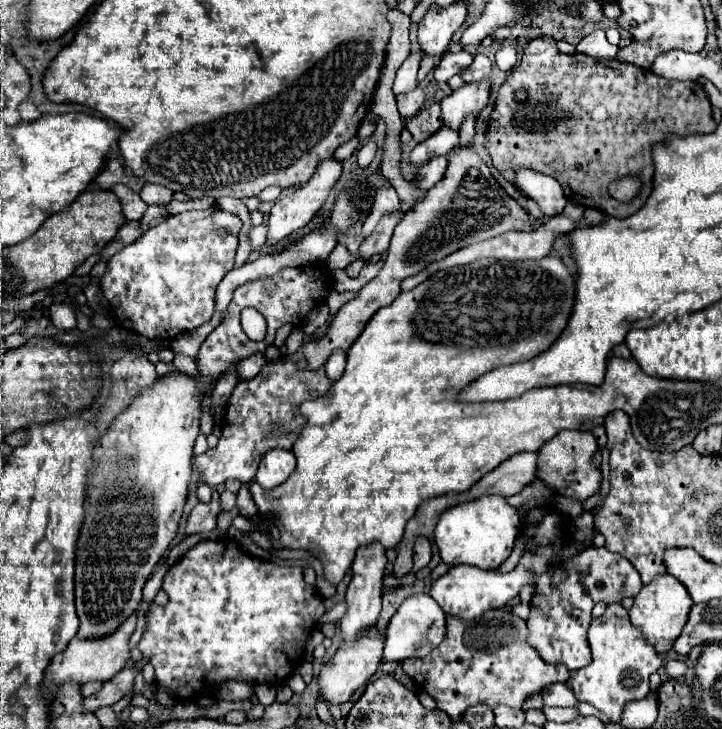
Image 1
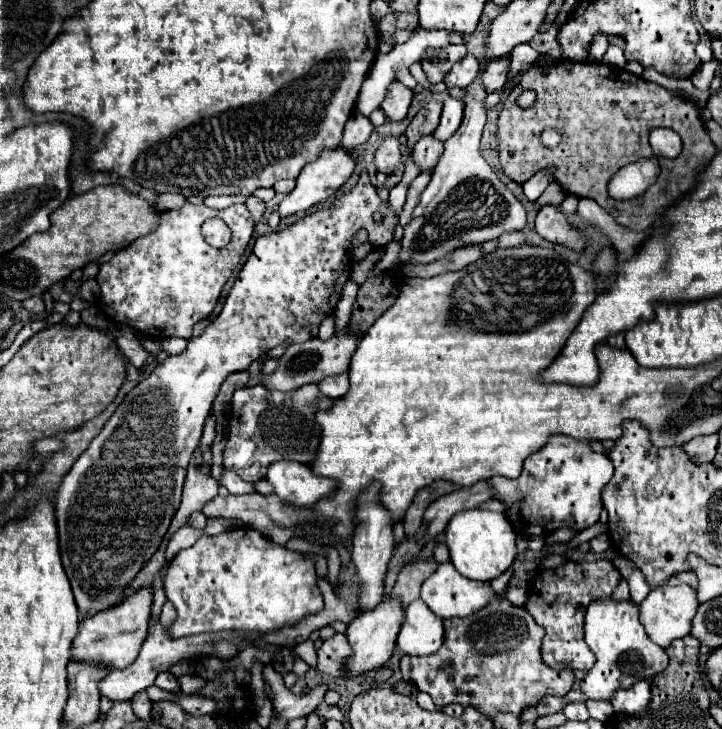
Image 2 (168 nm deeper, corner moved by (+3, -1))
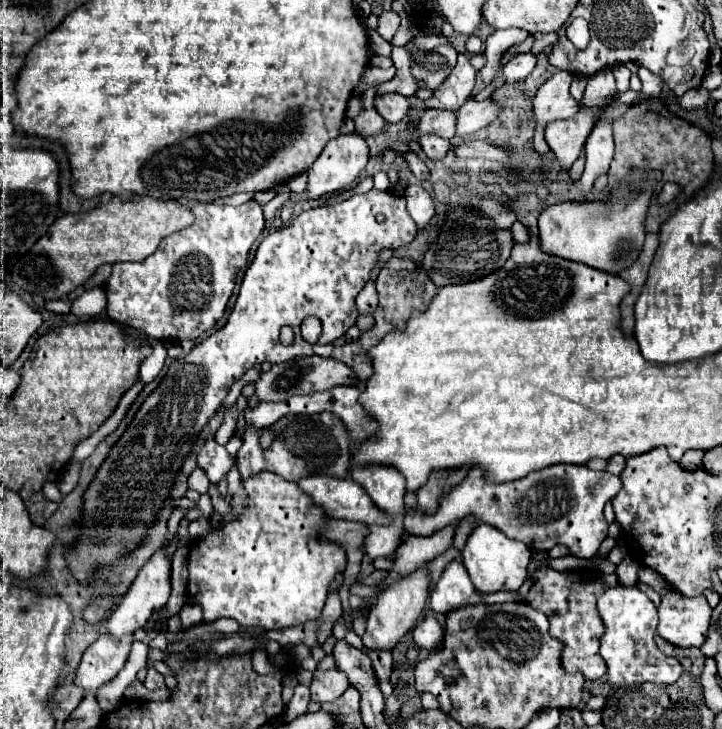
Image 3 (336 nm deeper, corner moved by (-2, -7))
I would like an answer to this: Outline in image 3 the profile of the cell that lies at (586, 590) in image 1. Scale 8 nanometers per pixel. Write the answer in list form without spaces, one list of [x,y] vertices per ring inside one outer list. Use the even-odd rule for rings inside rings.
[[[538,566],[532,574],[532,586],[526,596],[526,602],[536,610],[542,610],[550,620],[550,634],[562,640],[562,666],[568,672],[582,672],[588,680],[602,678],[606,674],[606,662],[602,660],[598,648],[600,638],[604,636],[604,622],[598,614],[596,600],[604,594],[604,590],[614,588],[618,584],[616,574],[604,574],[598,570],[584,572],[558,572],[550,566]]]

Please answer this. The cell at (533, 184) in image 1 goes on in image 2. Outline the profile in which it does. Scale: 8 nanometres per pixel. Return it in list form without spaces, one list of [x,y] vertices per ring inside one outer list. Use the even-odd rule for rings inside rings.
[[[553,204],[543,206],[537,216],[537,222],[541,222],[541,220],[545,224],[535,224],[535,230],[541,238],[545,238],[549,242],[565,244],[573,250],[583,250],[585,238],[581,234],[577,234],[573,228],[569,228],[565,214],[557,206],[553,206]]]

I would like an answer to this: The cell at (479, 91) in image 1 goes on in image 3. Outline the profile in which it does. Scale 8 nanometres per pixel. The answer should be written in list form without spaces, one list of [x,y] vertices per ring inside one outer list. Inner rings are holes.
[[[532,52],[526,54],[516,54],[512,60],[504,66],[504,78],[508,84],[514,84],[518,80],[524,80],[536,66],[537,58]]]

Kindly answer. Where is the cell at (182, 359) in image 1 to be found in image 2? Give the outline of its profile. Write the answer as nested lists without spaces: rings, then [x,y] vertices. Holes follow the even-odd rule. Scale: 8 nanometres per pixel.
[[[167,338],[167,340],[161,340],[161,350],[165,354],[169,354],[169,356],[181,354],[185,348],[187,348],[187,340],[185,338]]]

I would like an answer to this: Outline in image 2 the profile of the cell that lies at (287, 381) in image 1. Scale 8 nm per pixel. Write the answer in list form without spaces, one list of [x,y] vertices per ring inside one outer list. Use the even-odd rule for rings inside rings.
[[[263,384],[237,390],[231,402],[223,468],[237,472],[247,482],[257,482],[265,476],[265,468],[273,460],[295,460],[309,464],[313,460],[313,452],[317,450],[319,438],[319,428],[313,416],[319,408],[329,408],[329,404],[333,404],[333,400],[321,394],[317,384],[305,384],[289,392],[269,390]]]

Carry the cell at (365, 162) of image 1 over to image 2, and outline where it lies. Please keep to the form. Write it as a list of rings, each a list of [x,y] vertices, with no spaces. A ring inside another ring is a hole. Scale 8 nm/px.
[[[361,172],[357,186],[343,194],[335,202],[335,208],[319,210],[289,228],[259,236],[225,300],[221,314],[201,336],[189,340],[183,354],[169,356],[163,364],[155,366],[155,370],[141,380],[117,406],[103,430],[97,434],[97,438],[93,438],[89,448],[63,478],[55,496],[61,558],[83,618],[121,604],[125,600],[123,590],[157,552],[181,504],[187,466],[195,448],[199,446],[205,418],[211,412],[211,404],[221,382],[233,372],[247,370],[249,364],[269,348],[275,348],[283,342],[293,344],[315,338],[321,320],[335,310],[341,288],[349,280],[351,260],[347,256],[347,248],[351,246],[351,236],[359,228],[365,228],[371,234],[369,238],[373,246],[385,246],[391,242],[395,224],[397,218],[387,204],[381,204],[369,174]],[[377,210],[383,212],[381,224],[373,222],[373,212]]]

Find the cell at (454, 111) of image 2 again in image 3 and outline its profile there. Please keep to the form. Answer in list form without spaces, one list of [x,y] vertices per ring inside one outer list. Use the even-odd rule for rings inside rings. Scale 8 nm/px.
[[[470,98],[456,114],[458,114],[458,122],[456,122],[456,134],[458,136],[468,136],[474,134],[480,128],[486,128],[500,112],[500,104],[496,100],[484,100],[478,102],[474,98]]]

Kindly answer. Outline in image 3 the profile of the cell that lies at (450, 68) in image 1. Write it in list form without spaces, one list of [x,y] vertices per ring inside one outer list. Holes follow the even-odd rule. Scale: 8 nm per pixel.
[[[438,46],[434,50],[422,52],[416,50],[410,54],[410,70],[420,88],[436,90],[446,80],[446,74],[450,74],[452,66],[456,64],[458,52],[452,46]]]

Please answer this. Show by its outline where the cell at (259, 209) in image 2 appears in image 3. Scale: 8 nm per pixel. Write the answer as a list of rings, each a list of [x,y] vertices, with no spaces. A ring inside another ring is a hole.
[[[284,192],[284,194],[278,194],[274,200],[270,200],[270,202],[264,206],[264,218],[266,218],[268,222],[274,220],[276,214],[278,214],[278,210],[282,208],[282,204],[284,204],[286,200],[290,200],[290,196],[292,196],[292,192]]]

